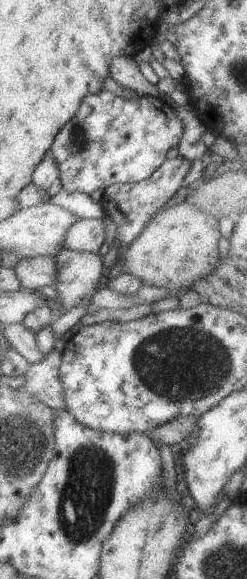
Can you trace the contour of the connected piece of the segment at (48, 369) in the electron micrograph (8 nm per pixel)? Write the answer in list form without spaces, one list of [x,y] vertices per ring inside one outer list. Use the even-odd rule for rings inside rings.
[[[51,351],[43,361],[29,364],[24,378],[24,384],[19,389],[25,389],[31,397],[39,399],[49,409],[65,410],[65,395],[63,385],[59,381],[59,365],[62,351]]]

